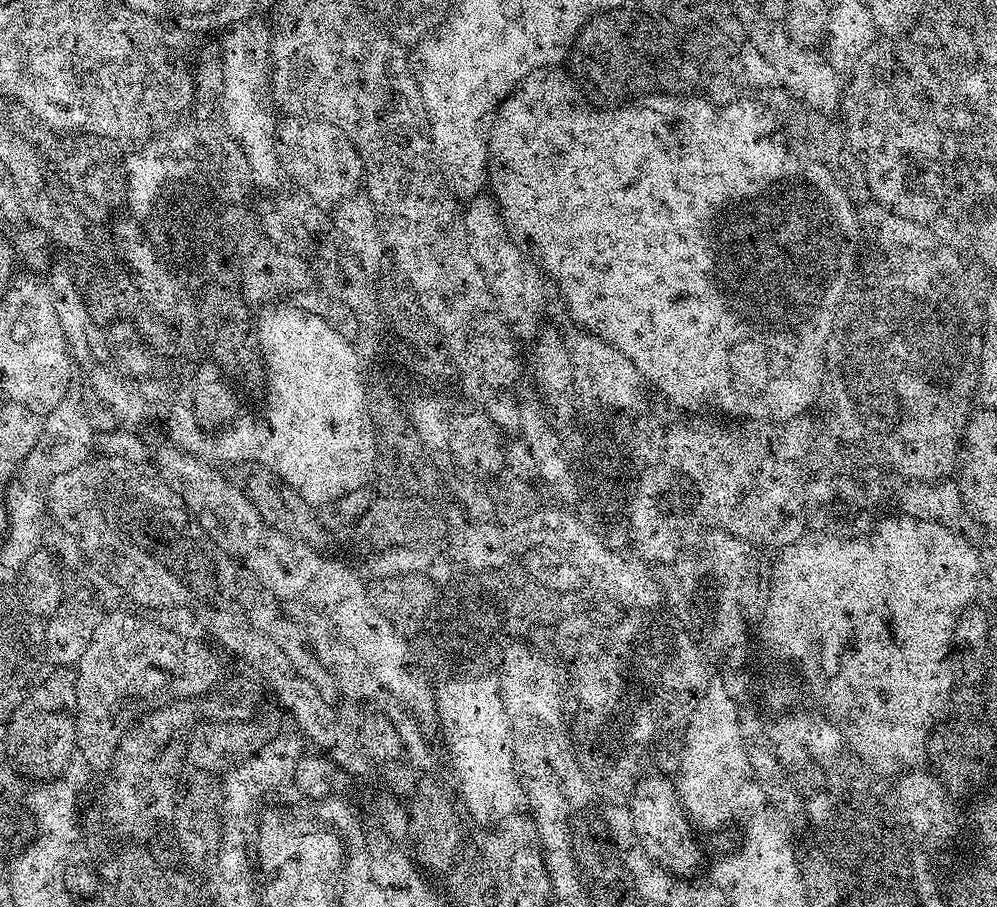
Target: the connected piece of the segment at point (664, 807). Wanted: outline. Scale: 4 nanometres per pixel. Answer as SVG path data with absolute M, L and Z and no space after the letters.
M660 774L647 776L640 780L630 797L630 819L636 838L642 850L658 866L662 866L673 876L681 878L695 877L700 868L700 844L694 837L688 836L690 821L680 807L676 797L676 786L671 779Z

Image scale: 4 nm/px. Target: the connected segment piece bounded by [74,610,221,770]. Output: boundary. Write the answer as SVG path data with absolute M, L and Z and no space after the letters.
M120 611L105 616L98 630L94 630L86 654L82 654L74 668L78 694L76 746L90 767L103 770L111 769L112 759L128 729L145 712L182 700L203 698L221 683L220 660L204 642L187 640L171 627L163 628Z

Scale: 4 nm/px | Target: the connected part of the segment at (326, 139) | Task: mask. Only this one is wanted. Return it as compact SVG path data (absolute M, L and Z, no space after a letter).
M288 116L279 121L276 154L281 169L296 179L300 187L297 189L321 210L332 210L343 205L347 201L344 199L354 195L356 188L358 192L364 179L362 158L346 134L342 134L333 124L316 120L313 116Z

